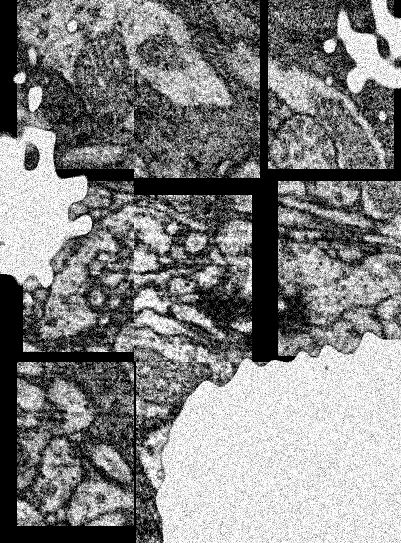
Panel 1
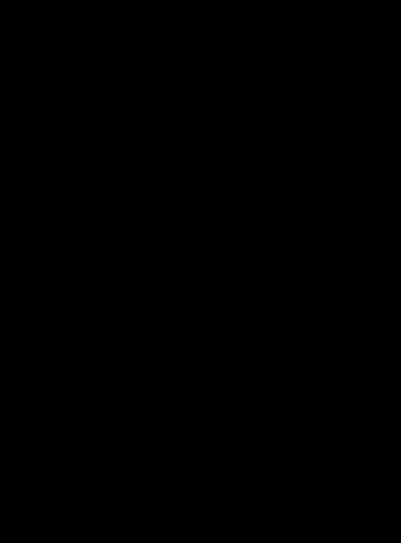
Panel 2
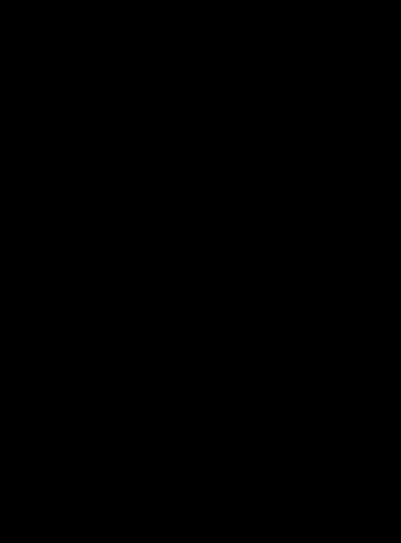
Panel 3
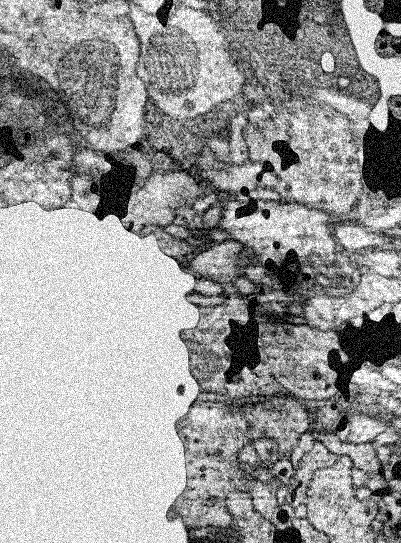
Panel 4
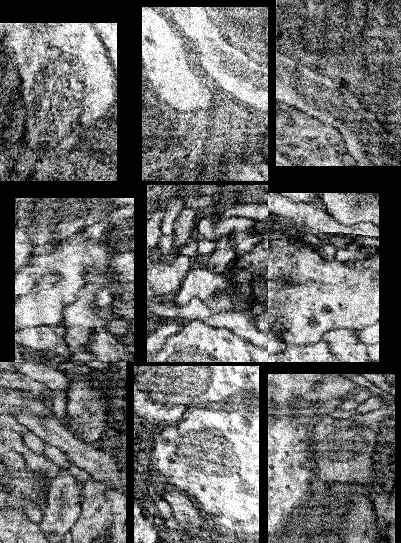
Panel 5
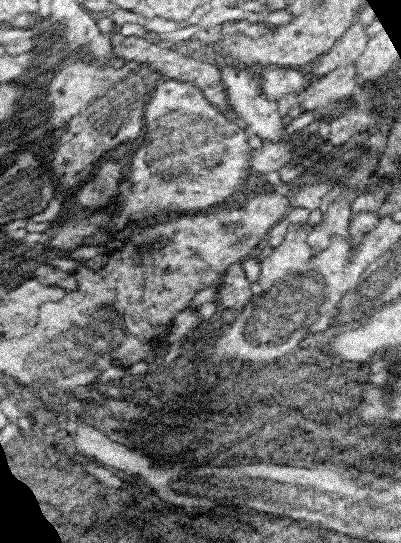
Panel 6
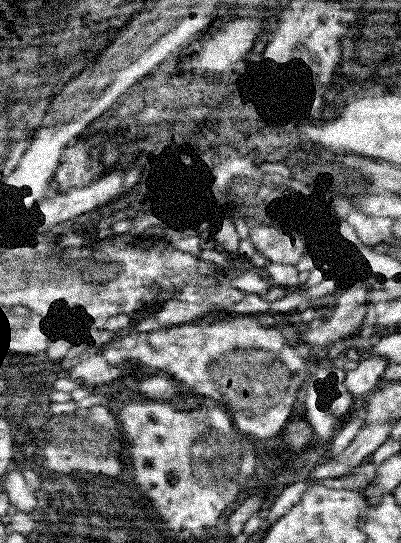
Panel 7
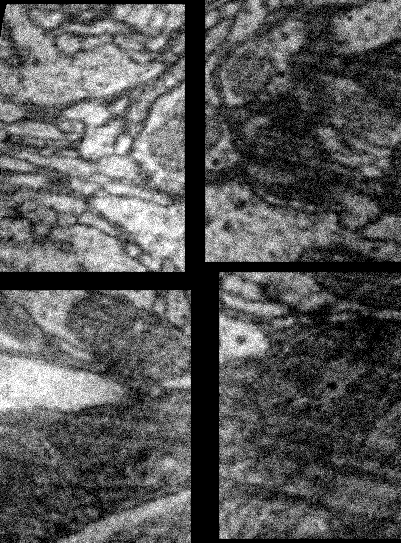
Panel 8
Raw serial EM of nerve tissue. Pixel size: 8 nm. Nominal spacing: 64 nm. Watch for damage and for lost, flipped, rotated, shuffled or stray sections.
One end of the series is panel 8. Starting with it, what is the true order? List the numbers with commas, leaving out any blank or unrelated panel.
8, 6, 7, 5, 1, 4

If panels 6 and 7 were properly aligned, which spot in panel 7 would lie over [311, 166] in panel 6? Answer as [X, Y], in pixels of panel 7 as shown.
[345, 304]

